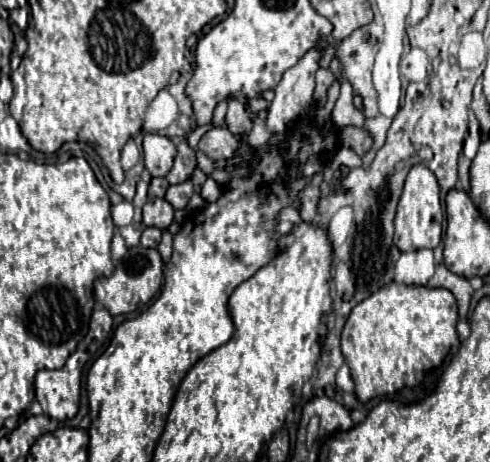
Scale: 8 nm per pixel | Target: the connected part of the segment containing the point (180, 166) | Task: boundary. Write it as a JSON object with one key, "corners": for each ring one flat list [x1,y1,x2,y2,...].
{"corners":[[182,141,178,145,178,155,174,159,174,167,172,171,166,175,168,183,170,185,176,185,176,183,182,183,182,181,188,181,196,169,198,161,196,161,196,151,190,149,188,141]]}

